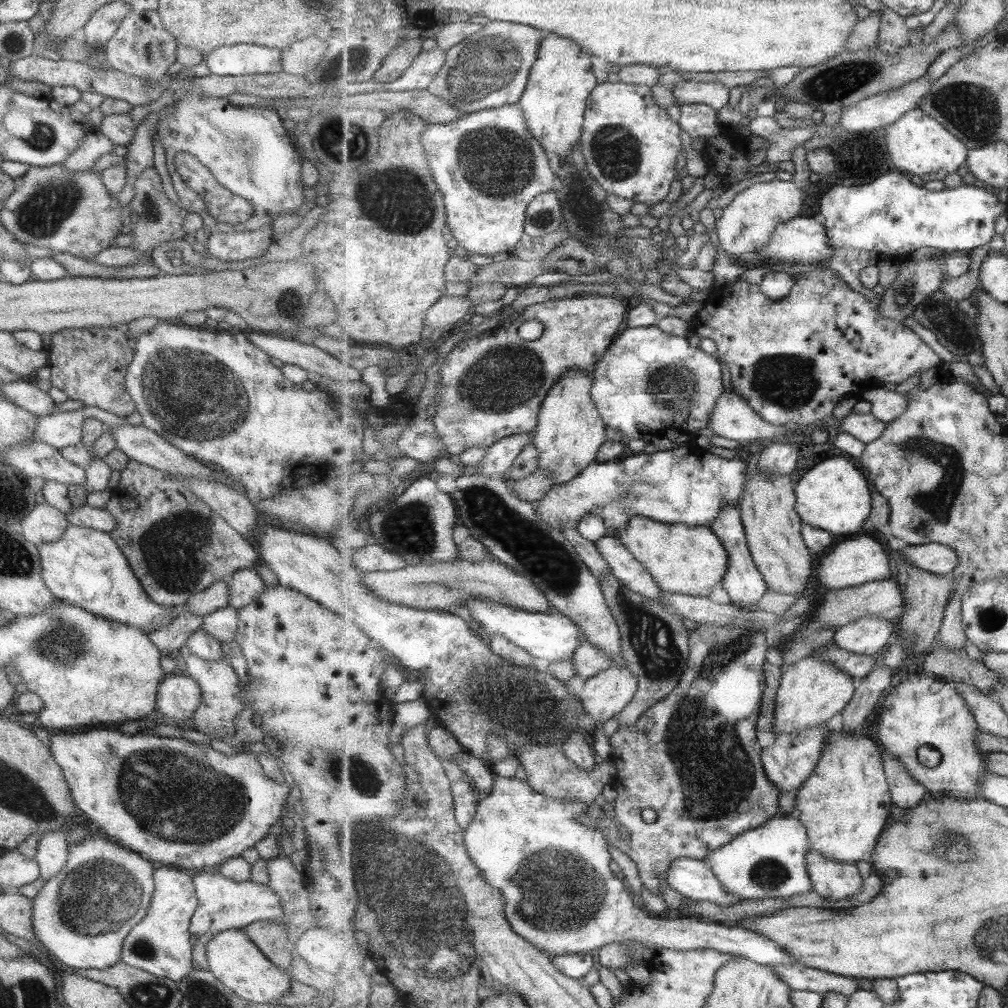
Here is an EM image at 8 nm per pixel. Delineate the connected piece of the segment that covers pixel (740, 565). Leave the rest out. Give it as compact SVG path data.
M728 504L724 508L724 512L716 520L713 520L710 527L714 530L714 533L721 537L726 545L726 549L730 553L730 568L722 582L722 586L730 594L733 604L739 605L745 610L758 609L760 600L769 591L769 584L764 574L762 574L762 570L758 568L750 548L749 537L747 536L747 529L743 520L743 512L739 506Z

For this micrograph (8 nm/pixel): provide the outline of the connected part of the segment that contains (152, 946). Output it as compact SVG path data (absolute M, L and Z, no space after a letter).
M166 866L154 871L154 892L146 916L130 929L122 944L120 960L130 966L150 972L154 976L166 977L176 982L188 976L193 970L193 950L190 938L190 920L198 906L192 876L194 872Z

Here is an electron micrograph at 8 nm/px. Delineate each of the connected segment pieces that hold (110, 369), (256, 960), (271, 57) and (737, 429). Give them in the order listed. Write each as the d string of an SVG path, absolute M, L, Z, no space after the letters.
M90 327L62 329L53 333L52 344L47 349L51 368L51 382L56 389L64 391L69 399L81 400L84 406L96 406L120 417L126 418L136 410L134 399L126 391L125 381L128 365L134 352L128 344L129 336L124 327Z
M228 929L214 933L206 944L206 956L210 972L231 988L243 1000L257 1004L278 1004L290 990L293 980L290 974L268 960L264 953L246 936L243 929Z
M256 44L222 46L208 53L208 56L205 57L205 63L209 66L212 74L220 76L261 75L282 72L282 51L278 50L278 48L256 46Z
M736 391L727 393L718 400L712 412L710 426L719 436L740 443L762 438L770 438L773 441L789 439L794 430L790 425L778 426L766 421Z

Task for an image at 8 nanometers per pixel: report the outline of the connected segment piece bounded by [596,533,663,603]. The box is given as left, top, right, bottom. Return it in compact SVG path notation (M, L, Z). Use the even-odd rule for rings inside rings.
M614 534L604 536L596 542L600 548L600 554L610 563L612 572L628 588L644 594L646 598L662 602L663 588L656 581L656 577L650 573L648 567L636 558L636 555L624 544L623 540Z

